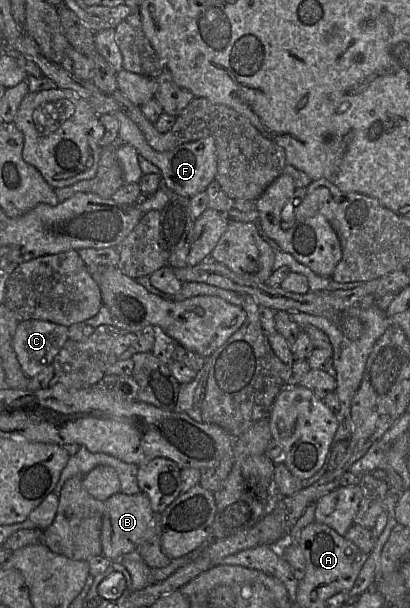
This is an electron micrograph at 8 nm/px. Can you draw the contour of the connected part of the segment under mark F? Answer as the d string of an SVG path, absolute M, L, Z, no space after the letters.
M122 110L113 114L120 124L118 142L133 146L139 155L157 166L166 187L172 192L184 196L193 197L207 189L215 180L217 172L217 151L215 140L205 137L196 141L184 143L166 152L155 151L146 141L146 138L137 124L135 124Z

